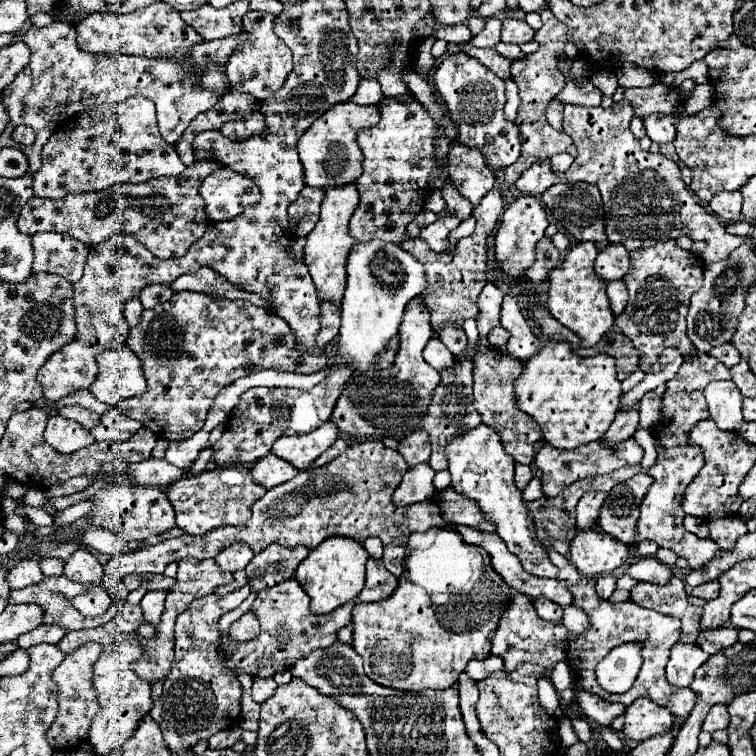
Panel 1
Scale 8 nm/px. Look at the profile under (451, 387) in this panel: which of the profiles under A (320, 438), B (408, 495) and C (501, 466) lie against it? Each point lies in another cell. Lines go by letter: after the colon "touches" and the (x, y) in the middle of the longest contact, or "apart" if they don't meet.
A: apart
B: touches (431, 467)
C: touches (454, 436)

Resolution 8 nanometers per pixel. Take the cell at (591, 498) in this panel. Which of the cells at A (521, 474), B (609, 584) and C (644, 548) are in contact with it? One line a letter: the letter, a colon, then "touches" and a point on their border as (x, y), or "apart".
A: apart
B: apart
C: apart

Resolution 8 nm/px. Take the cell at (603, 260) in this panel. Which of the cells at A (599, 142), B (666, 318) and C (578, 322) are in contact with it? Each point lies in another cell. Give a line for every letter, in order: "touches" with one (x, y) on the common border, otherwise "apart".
A: touches (621, 244)
B: touches (629, 264)
C: touches (595, 271)

